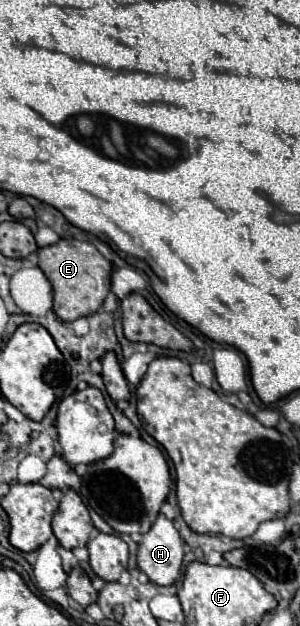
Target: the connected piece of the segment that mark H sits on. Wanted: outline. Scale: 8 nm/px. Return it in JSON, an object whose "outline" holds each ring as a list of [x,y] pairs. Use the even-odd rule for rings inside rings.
{"outline":[[[163,514],[157,516],[151,530],[143,536],[137,552],[139,568],[159,586],[175,584],[183,562],[183,540],[173,522]]]}

